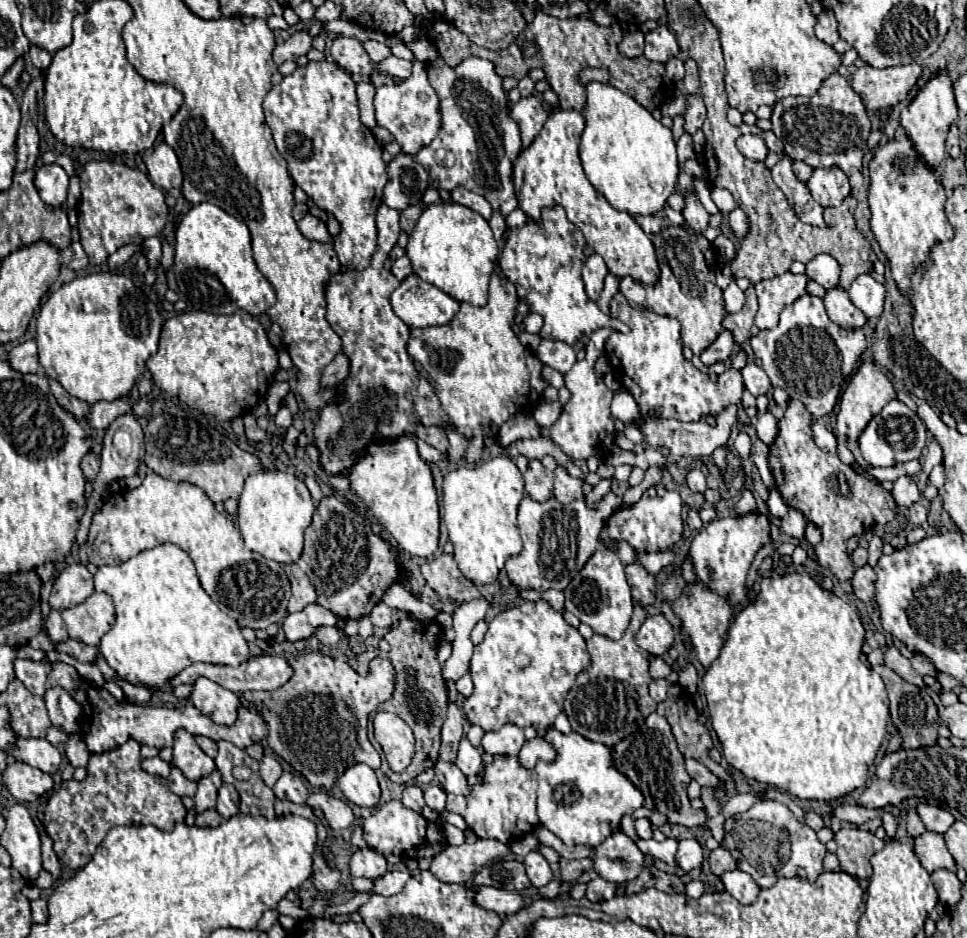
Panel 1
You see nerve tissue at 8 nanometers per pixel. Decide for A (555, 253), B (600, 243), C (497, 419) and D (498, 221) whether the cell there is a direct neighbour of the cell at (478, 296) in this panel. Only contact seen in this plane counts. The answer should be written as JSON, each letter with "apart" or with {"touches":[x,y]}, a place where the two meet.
{"A":{"touches":[497,259]},"B":"apart","C":{"touches":[487,294]},"D":{"touches":[492,231]}}

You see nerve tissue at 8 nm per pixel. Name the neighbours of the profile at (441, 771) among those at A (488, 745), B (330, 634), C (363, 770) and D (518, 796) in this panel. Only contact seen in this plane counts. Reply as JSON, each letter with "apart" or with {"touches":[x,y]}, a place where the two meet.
{"A":"apart","B":"apart","C":"apart","D":{"touches":[460,794]}}

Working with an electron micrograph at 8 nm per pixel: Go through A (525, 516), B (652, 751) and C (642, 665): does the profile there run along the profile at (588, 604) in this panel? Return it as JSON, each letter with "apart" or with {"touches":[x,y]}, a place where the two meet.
{"A":{"touches":[581,569]},"B":"apart","C":{"touches":[624,630]}}

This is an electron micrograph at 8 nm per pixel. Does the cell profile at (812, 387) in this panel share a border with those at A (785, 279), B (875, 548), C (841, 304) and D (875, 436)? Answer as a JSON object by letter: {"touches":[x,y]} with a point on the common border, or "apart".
{"A":{"touches":[781,311]},"B":"apart","C":{"touches":[834,322]},"D":"apart"}

